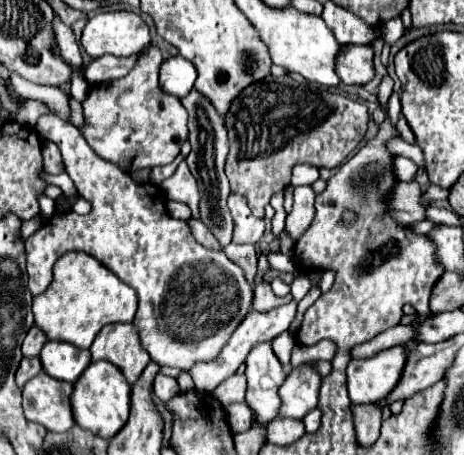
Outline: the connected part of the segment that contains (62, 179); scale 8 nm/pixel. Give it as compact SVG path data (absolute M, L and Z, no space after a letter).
M42 170L42 174L44 174L42 178L44 178L44 182L46 182L46 184L54 184L54 186L62 188L62 192L64 192L64 194L66 194L66 192L68 192L68 194L76 194L76 192L74 192L76 188L74 188L74 184L70 182L70 178L68 178L68 174L66 174L66 172L62 172L62 174L58 174L58 176L52 176L52 174L48 174L48 172L44 172L44 170Z

